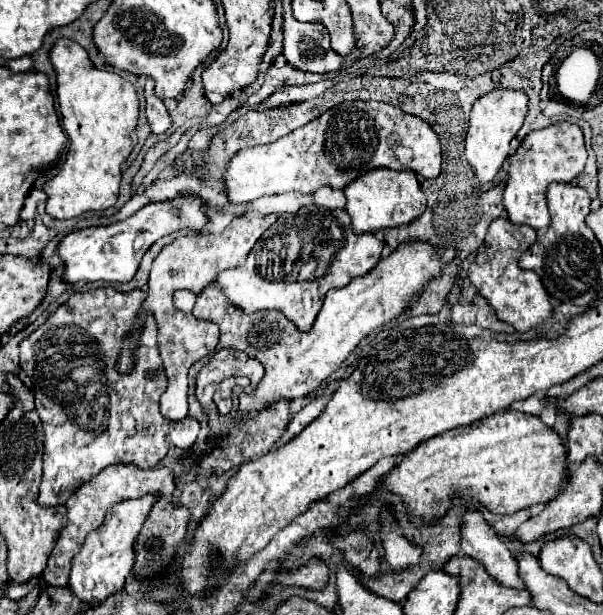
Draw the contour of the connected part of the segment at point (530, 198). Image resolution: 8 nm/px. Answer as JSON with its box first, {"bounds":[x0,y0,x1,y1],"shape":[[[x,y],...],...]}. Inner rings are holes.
{"bounds":[503,122,587,230],"shape":[[[557,122],[547,128],[531,132],[511,156],[509,180],[503,192],[503,206],[513,224],[527,224],[535,230],[547,228],[551,218],[547,210],[545,190],[551,182],[571,182],[575,180],[587,160],[587,150],[583,142],[583,132],[573,122]]]}

